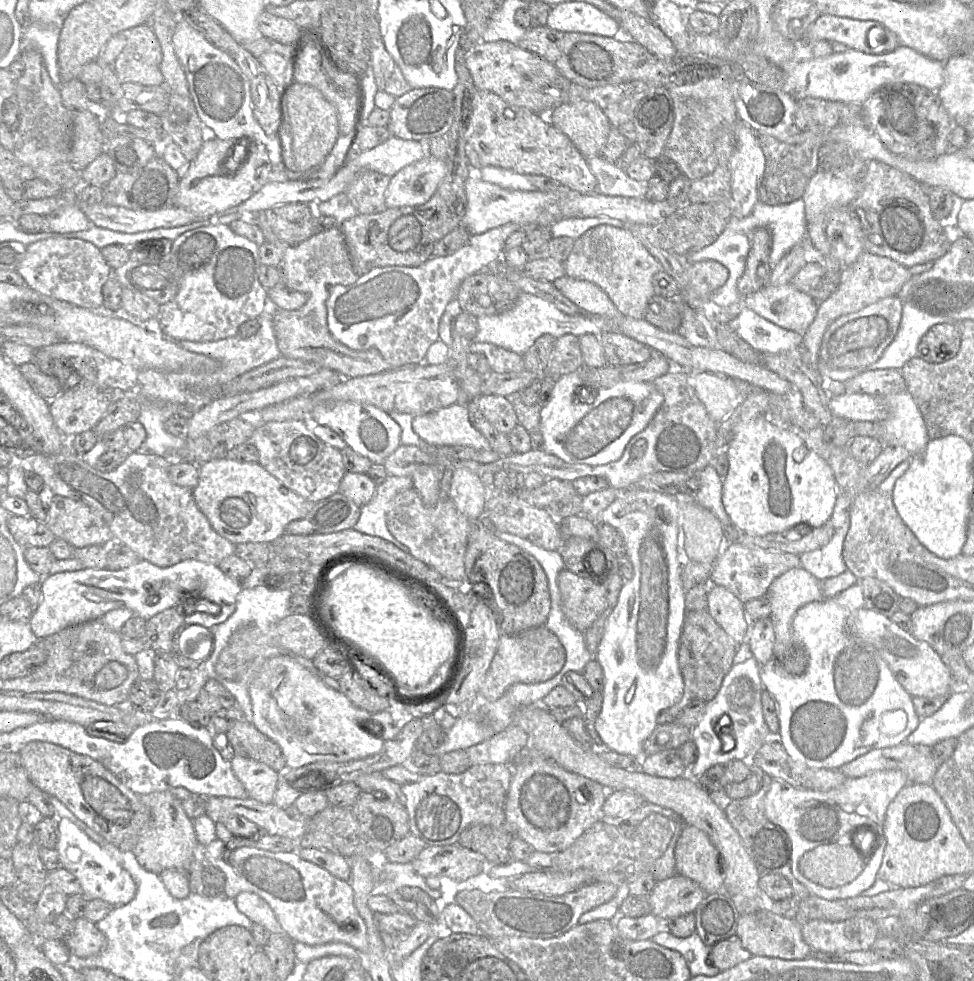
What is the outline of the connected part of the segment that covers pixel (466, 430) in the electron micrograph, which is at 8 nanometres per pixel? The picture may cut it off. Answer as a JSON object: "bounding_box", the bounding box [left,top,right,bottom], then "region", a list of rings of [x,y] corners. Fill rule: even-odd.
{"bounding_box":[412,402,491,450],"region":[[[458,402],[414,416],[412,428],[430,446],[468,446],[476,450],[491,450],[488,440],[470,422],[466,405]]]}

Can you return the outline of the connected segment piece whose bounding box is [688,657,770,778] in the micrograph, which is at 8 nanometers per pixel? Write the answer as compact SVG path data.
M755 657L743 663L734 664L723 679L718 694L706 703L699 722L691 730L691 739L698 747L698 758L688 768L688 775L695 778L716 764L733 760L748 760L769 739L770 730L762 709L760 664Z

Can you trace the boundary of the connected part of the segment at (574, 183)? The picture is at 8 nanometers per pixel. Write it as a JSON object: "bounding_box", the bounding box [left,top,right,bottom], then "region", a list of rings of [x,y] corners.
{"bounding_box":[465,92,598,194],"region":[[[475,92],[465,141],[477,153],[481,167],[500,167],[522,175],[543,175],[556,180],[563,188],[581,194],[598,192],[596,177],[586,158],[565,134],[548,121],[547,114],[511,105],[493,92]]]}

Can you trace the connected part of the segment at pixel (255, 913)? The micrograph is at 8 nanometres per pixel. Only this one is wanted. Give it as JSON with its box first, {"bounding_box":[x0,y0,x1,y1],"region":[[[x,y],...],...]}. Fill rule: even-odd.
{"bounding_box":[234,892,284,934],"region":[[[241,892],[234,898],[238,911],[253,923],[264,926],[271,934],[284,933],[268,903],[252,892]]]}

